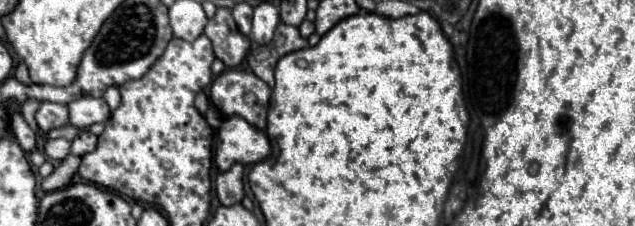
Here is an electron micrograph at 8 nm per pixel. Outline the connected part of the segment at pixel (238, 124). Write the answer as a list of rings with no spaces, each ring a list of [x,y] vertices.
[[[229,117],[217,129],[215,145],[215,165],[219,173],[227,171],[231,165],[255,165],[271,155],[271,145],[265,133],[249,125],[241,117]]]

